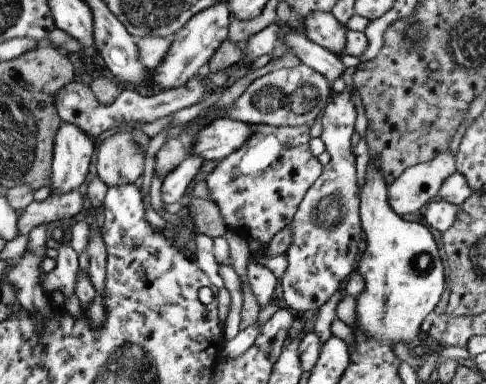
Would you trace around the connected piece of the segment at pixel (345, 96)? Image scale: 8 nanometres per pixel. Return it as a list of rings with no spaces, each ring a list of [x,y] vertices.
[[[346,85],[342,92],[334,92],[320,115],[323,127],[320,138],[330,154],[330,161],[291,223],[294,243],[286,253],[289,268],[281,284],[287,305],[309,316],[316,314],[336,291],[342,289],[346,279],[356,269],[360,257],[358,245],[362,241],[362,223],[358,207],[361,205],[356,161],[350,145],[356,121],[356,109],[350,95],[350,87],[354,86]]]

